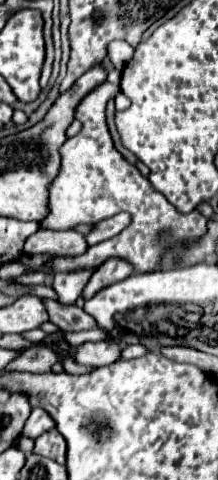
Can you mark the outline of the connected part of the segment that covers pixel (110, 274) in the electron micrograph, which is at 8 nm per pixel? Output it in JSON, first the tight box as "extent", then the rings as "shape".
{"extent":[83,259,133,301],"shape":[[[107,259],[105,263],[101,263],[101,265],[93,271],[89,283],[87,283],[85,289],[83,289],[83,299],[87,301],[87,299],[93,297],[97,291],[101,291],[105,285],[113,285],[113,283],[117,283],[117,281],[129,277],[131,273],[133,273],[131,263],[127,263],[127,261],[123,261],[123,259]]]}

